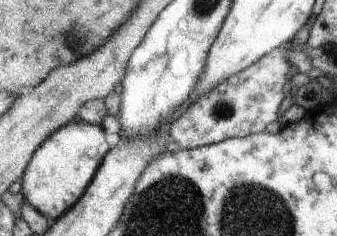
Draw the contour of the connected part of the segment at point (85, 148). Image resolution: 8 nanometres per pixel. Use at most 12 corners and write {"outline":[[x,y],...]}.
{"outline":[[101,123],[55,131],[22,182],[59,220],[87,194],[111,145]]}

